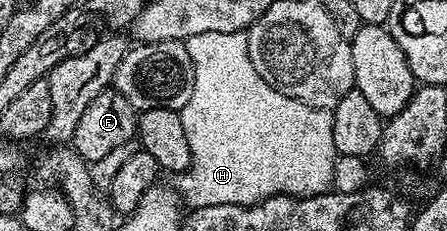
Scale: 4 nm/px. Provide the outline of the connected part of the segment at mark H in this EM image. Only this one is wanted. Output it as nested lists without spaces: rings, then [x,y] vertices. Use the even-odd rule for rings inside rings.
[[[208,32],[207,34],[195,34],[185,44],[187,54],[191,54],[191,62],[195,70],[195,86],[191,90],[191,102],[181,108],[181,121],[183,122],[183,134],[187,134],[187,146],[191,150],[191,164],[184,172],[176,177],[175,191],[182,201],[190,209],[203,206],[219,206],[220,204],[257,204],[272,196],[320,196],[322,192],[328,192],[334,187],[333,175],[335,174],[338,159],[333,141],[333,113],[328,108],[312,108],[295,98],[285,96],[272,88],[251,66],[251,58],[247,51],[247,35],[245,32]]]

